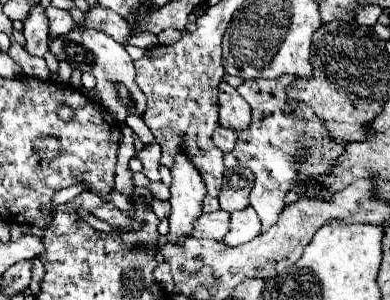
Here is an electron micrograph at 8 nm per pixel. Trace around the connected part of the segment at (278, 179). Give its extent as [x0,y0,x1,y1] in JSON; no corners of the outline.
[224,74,346,232]

